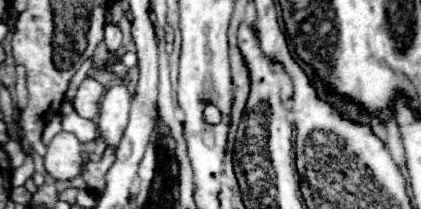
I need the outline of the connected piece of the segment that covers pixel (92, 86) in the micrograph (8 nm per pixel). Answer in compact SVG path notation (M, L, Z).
M85 78L77 90L77 98L73 102L73 108L75 112L81 116L81 118L89 118L89 120L95 120L97 118L97 112L99 112L99 100L103 96L105 88L93 80L93 78Z

